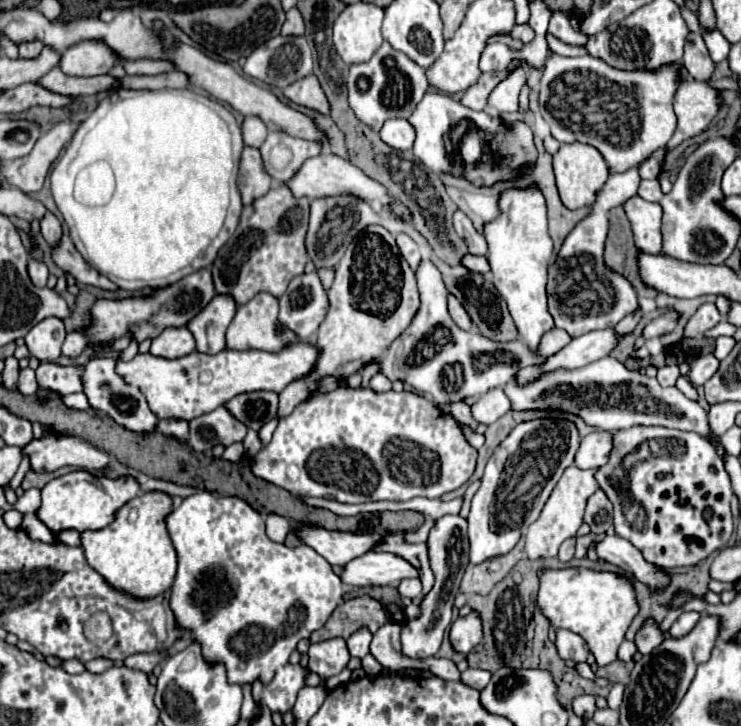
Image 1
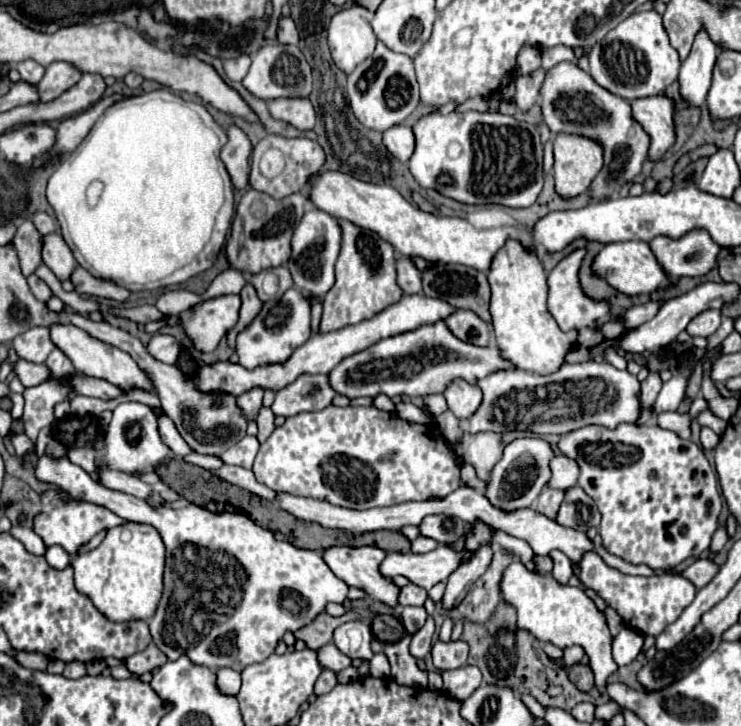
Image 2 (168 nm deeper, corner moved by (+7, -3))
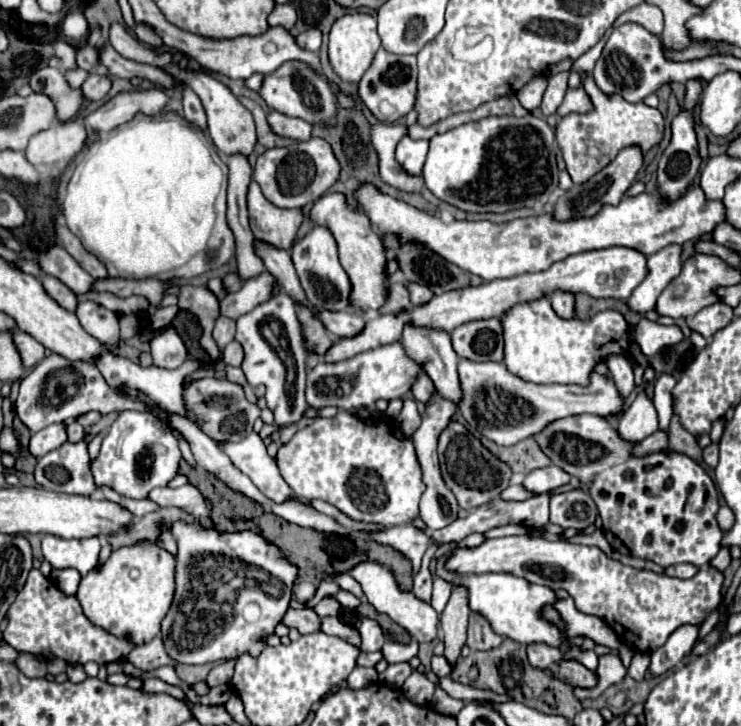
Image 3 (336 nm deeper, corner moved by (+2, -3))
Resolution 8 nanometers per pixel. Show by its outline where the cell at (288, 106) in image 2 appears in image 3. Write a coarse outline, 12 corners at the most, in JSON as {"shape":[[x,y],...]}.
{"shape":[[280,111],[268,113],[274,133],[298,141],[312,137],[312,123]]}

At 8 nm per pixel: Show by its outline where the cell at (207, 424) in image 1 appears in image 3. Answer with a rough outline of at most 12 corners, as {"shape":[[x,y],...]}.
{"shape":[[204,377],[182,389],[186,417],[220,445],[246,439],[260,409]]}

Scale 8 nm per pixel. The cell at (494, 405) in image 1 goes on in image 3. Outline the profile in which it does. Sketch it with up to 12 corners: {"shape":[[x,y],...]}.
{"shape":[[404,329],[400,341],[434,381],[460,405],[458,355],[450,335]]}

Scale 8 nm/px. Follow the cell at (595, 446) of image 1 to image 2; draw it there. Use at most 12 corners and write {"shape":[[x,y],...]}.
{"shape":[[563,455],[551,459],[547,487],[577,485],[579,467]]}

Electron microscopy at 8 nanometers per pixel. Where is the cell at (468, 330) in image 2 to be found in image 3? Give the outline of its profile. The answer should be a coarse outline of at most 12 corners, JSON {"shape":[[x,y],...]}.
{"shape":[[500,319],[468,321],[452,333],[470,361],[502,361]]}

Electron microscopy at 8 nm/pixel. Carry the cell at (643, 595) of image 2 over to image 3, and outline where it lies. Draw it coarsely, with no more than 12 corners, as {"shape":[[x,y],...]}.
{"shape":[[526,535],[448,551],[446,571],[566,589],[624,645],[656,651],[722,599],[722,573],[640,571]]}

